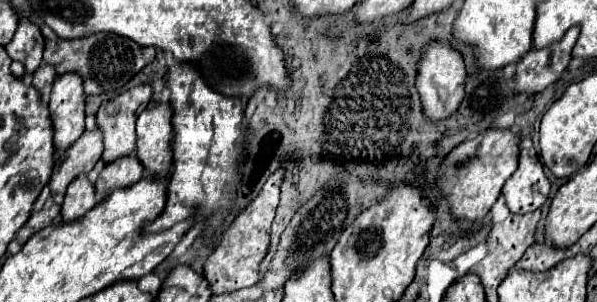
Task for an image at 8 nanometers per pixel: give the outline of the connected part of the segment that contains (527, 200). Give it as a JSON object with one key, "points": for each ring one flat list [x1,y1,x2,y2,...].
{"points":[[522,150,516,172,506,180,502,194,512,214,528,214,540,208,550,194,550,180,544,174,534,150]]}

